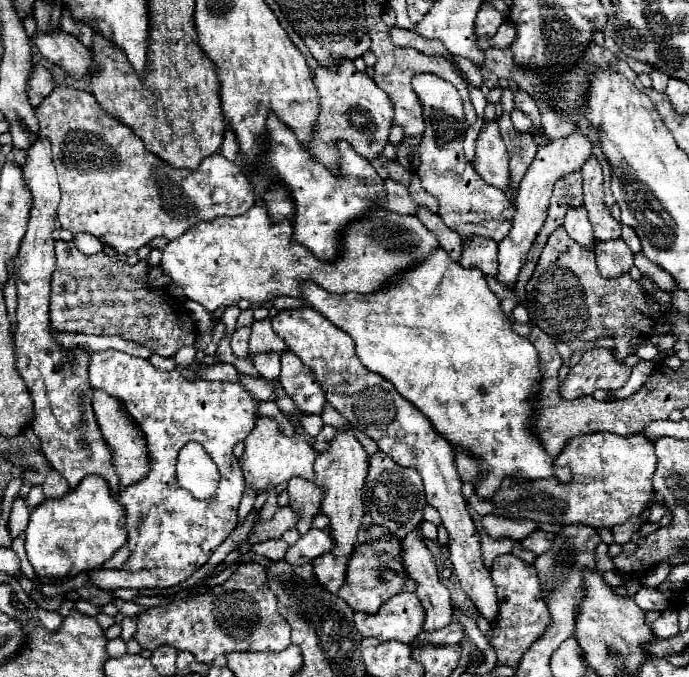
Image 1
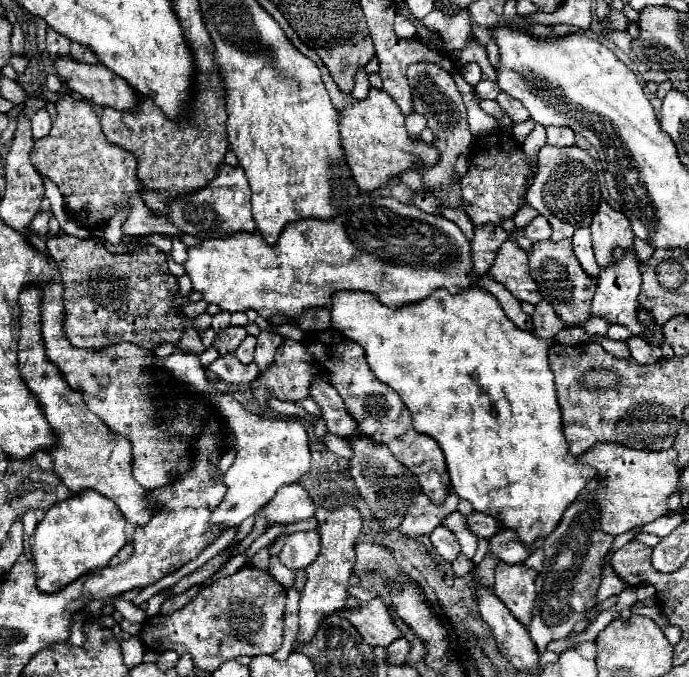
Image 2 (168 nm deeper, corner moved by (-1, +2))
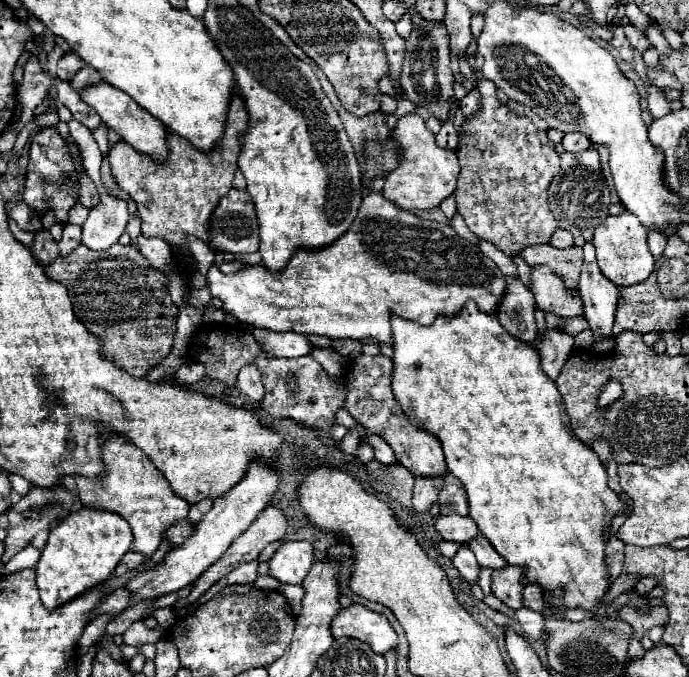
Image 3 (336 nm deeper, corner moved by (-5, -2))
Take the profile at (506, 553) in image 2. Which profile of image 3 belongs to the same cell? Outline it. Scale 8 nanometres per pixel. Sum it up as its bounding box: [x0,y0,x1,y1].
[471,536,507,568]

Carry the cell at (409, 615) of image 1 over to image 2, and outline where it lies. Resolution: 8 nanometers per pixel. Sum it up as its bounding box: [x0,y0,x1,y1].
[339,598,401,648]

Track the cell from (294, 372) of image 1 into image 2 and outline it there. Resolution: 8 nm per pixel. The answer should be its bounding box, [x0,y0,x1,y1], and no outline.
[309,378,363,438]

